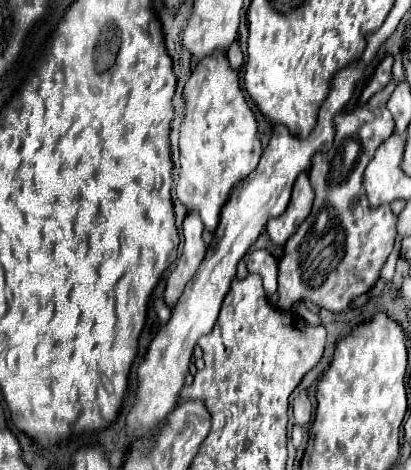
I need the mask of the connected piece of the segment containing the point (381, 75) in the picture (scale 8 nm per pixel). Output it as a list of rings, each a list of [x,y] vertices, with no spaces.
[[[385,55],[385,59],[375,67],[375,71],[373,71],[373,75],[371,75],[371,79],[369,79],[369,83],[365,85],[365,89],[363,89],[361,97],[359,97],[359,101],[361,101],[363,105],[371,99],[373,93],[377,93],[379,89],[383,89],[383,87],[389,83],[389,79],[391,79],[391,67],[393,67],[393,57],[391,57],[391,55]]]

